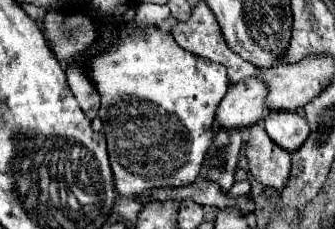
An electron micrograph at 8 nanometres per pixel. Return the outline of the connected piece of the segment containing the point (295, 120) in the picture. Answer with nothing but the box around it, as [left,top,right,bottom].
[266,111,310,151]

